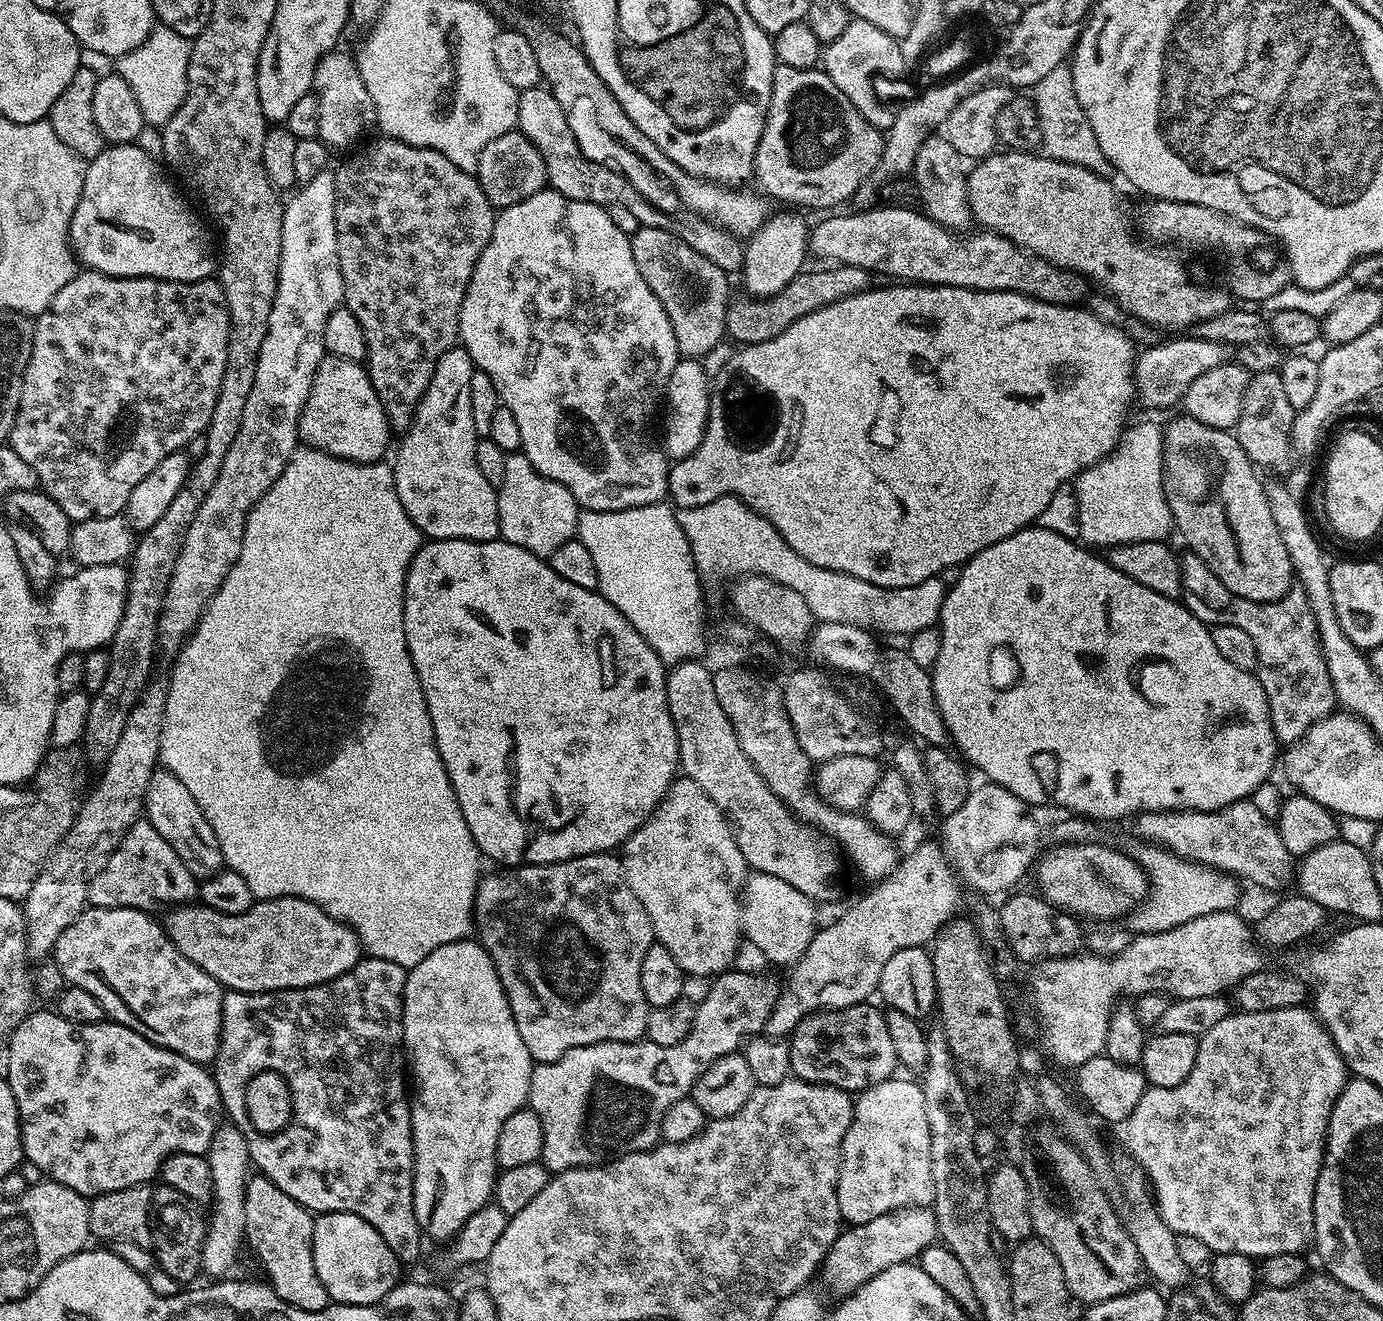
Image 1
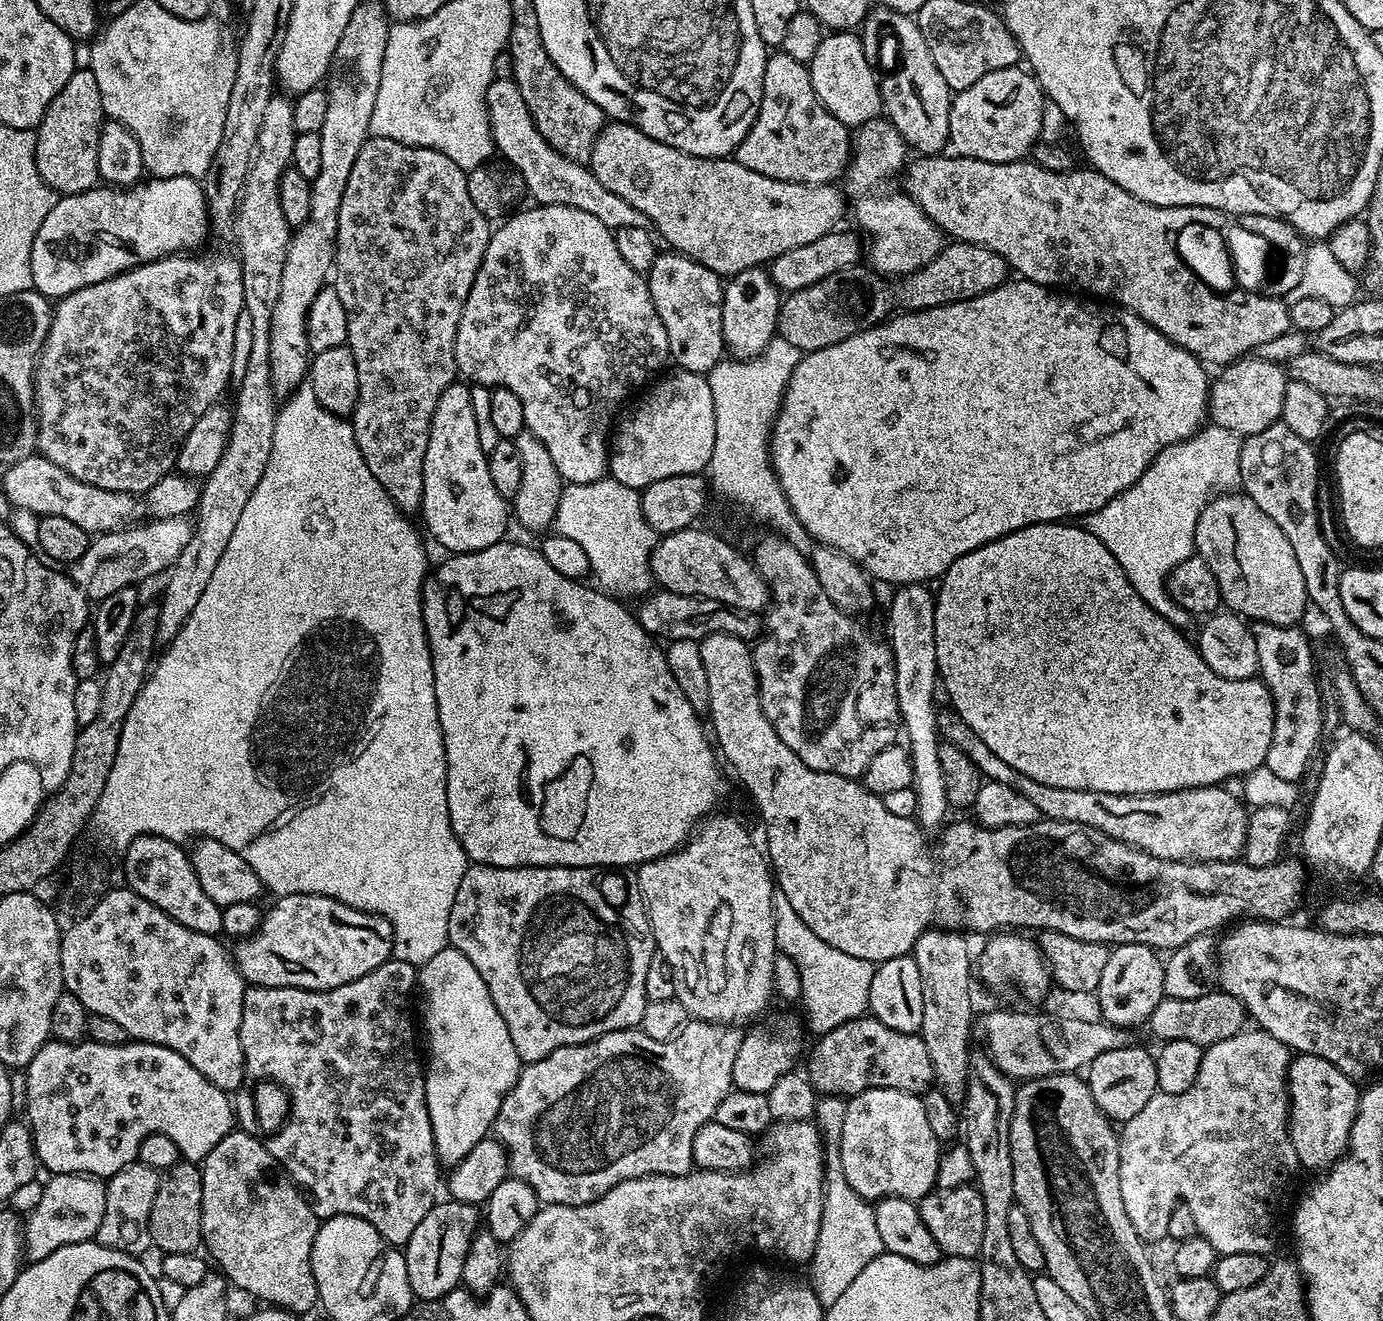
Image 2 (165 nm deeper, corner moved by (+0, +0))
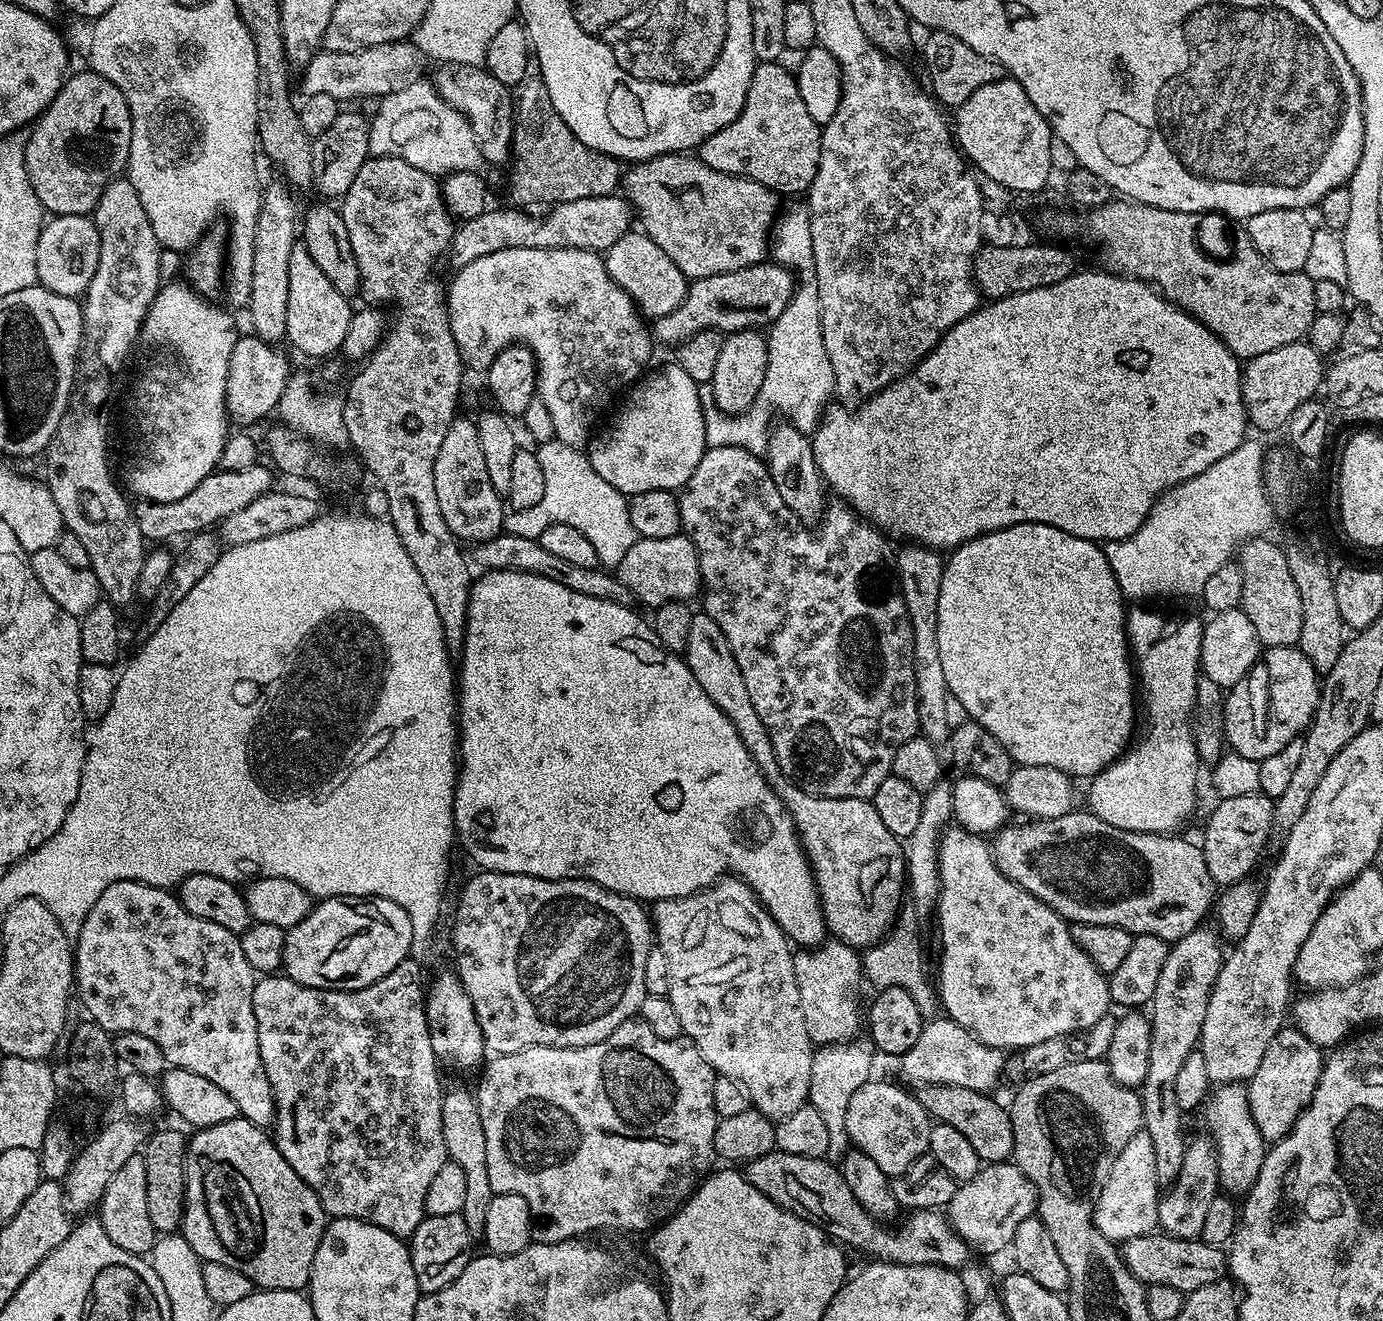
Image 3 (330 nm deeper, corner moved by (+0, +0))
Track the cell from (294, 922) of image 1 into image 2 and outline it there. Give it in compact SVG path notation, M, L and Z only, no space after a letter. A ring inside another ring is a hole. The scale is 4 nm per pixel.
M290 894L289 896L281 896L275 901L276 905L272 909L265 911L260 917L260 925L256 931L250 936L237 939L236 952L234 951L234 959L236 969L239 970L241 978L249 985L258 988L305 988L306 990L314 990L315 992L325 992L331 988L338 986L346 986L346 982L362 978L366 974L370 974L370 970L374 970L378 966L382 966L392 956L392 927L390 922L386 922L386 918L375 916L369 912L363 912L357 908L346 906L342 902L338 902L334 898L326 898L325 896L315 896L314 894Z

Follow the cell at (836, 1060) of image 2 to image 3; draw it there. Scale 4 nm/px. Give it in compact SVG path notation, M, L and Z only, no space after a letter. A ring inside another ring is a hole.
M926 1084L917 1087L914 1095L933 1121L954 1126L954 1130L966 1134L966 1142L974 1146L974 1154L978 1154L984 1164L1003 1164L1012 1160L1014 1130L1009 1109L1005 1105L1003 1108L998 1101L991 1100L989 1093L961 1086Z

